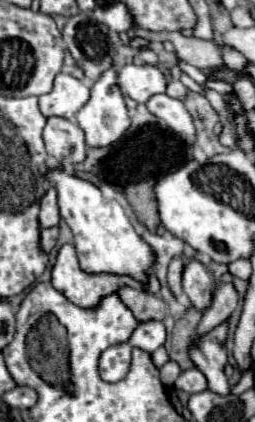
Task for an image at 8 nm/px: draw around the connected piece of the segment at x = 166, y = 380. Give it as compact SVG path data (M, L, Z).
M168 361L163 367L161 367L161 383L165 387L173 387L175 379L181 375L181 369L179 365L173 361Z

